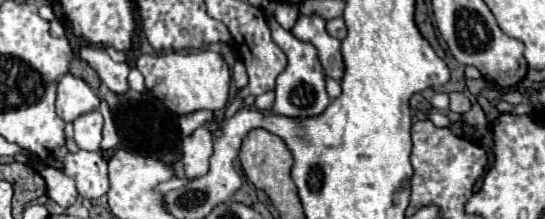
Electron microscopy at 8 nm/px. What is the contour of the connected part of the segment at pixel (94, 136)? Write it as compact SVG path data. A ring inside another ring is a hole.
M92 111L90 115L78 117L74 123L74 140L84 151L100 151L102 141L102 115L100 111Z

